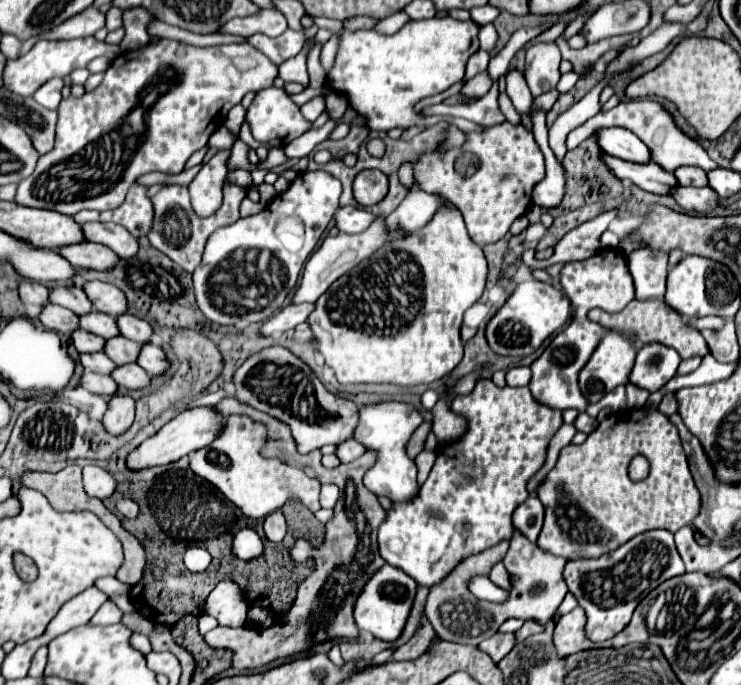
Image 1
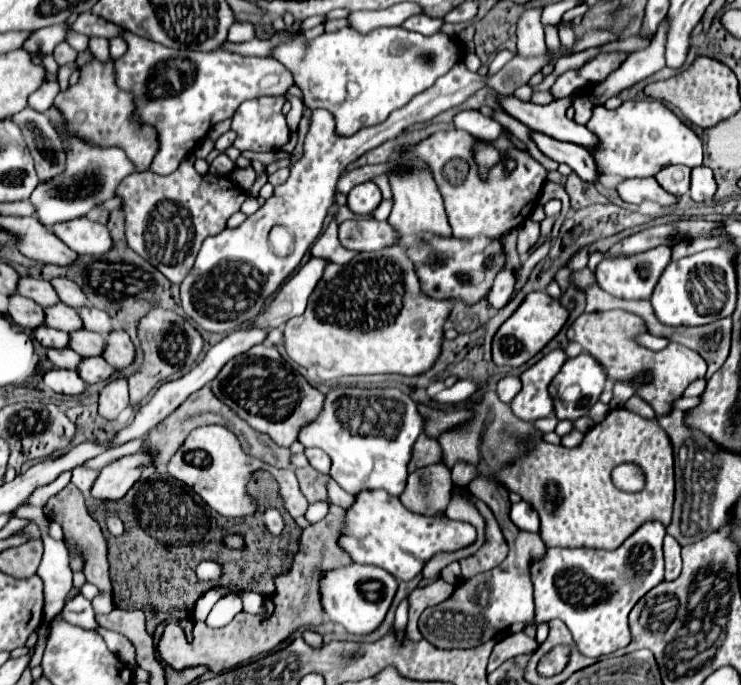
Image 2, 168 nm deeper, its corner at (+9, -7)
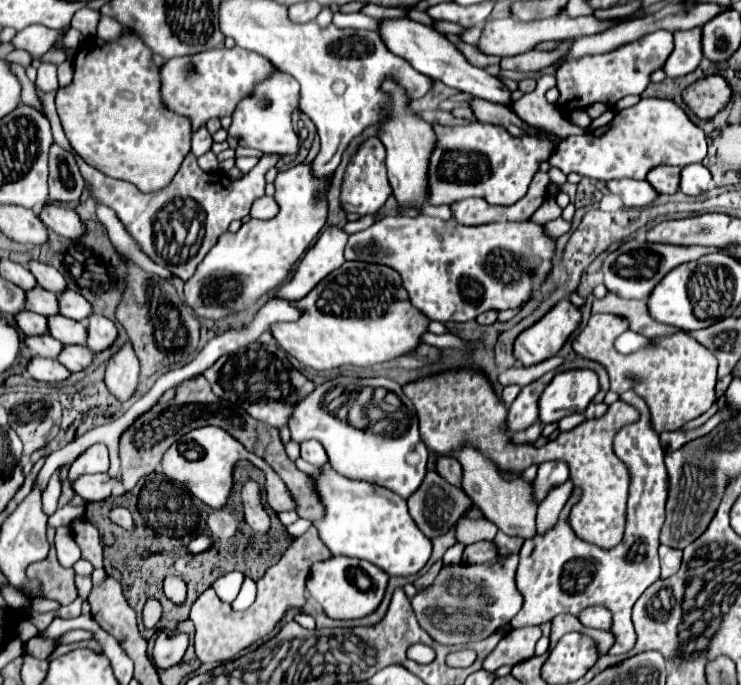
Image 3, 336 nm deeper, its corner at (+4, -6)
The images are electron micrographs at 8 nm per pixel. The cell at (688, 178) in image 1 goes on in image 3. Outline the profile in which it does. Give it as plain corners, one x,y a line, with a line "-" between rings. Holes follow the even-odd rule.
659,165
653,167
645,177
657,193
675,193
679,187
679,167

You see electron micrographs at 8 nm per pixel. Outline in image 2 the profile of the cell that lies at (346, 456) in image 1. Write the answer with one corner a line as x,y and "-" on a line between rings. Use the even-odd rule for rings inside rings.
306,448
304,454
306,454
308,462
310,462
318,472
328,474
328,470
330,470
330,466
332,466
332,460
330,460
330,456
328,456
324,450
320,450
320,448

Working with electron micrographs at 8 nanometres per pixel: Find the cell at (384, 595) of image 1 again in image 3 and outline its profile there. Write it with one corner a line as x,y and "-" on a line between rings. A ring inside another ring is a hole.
335,555
331,559
313,563
307,579
307,591
323,607
325,615
333,619
357,619
369,615
381,603
385,585
387,585
385,571
379,571
379,567
363,559
353,559
343,555

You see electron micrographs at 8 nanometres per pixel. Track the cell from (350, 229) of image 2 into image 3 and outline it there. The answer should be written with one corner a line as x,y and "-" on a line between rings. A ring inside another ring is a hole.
419,215
415,219
411,217
385,217
377,223
373,223
369,229
359,231
355,235
349,235
347,247
345,247
345,259
347,261
365,261
365,263
377,263
377,265
385,265
391,267
399,273
403,289
409,295
409,301
415,309
419,309
427,319
431,321
455,321
455,323
465,323
471,321
475,317
479,317
485,311
507,311
507,309
519,309
523,307
527,301
531,301
535,297
535,293
541,289
541,285
547,281
547,275
551,273
551,261
553,261
553,253
555,253
555,239
549,237
545,233
543,225
537,225
533,221
521,221
521,223
487,223
487,225
477,225
477,227
467,227
467,225
459,225
455,219
449,221
441,221
437,217
427,217
427,215

